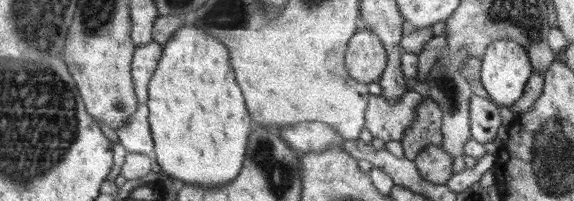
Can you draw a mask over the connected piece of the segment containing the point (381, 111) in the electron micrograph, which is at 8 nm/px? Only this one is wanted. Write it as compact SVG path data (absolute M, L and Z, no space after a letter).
M407 90L399 100L390 102L382 95L369 93L365 110L365 127L373 137L385 141L400 141L405 128L413 123L417 106L423 97L416 91Z

